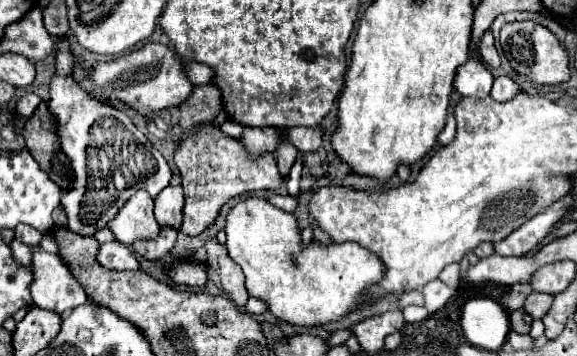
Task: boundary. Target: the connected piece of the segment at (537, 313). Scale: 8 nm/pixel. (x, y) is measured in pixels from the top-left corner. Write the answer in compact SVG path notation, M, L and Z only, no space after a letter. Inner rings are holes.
M532 292L526 302L524 302L524 312L530 314L532 318L544 318L544 314L550 310L554 296L552 294L540 294Z

